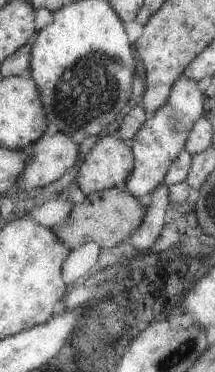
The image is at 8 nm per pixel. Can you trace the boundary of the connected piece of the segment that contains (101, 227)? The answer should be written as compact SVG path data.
M115 186L85 195L80 204L73 205L69 216L61 224L51 226L50 230L63 244L67 244L69 249L87 242L95 242L100 248L110 248L126 240L141 224L143 218L145 218L145 206L141 206L135 196L123 192L123 188Z

